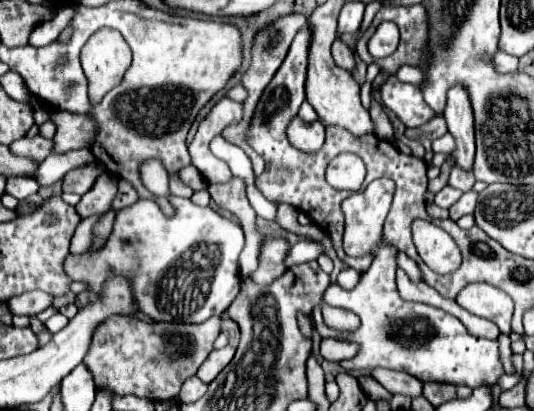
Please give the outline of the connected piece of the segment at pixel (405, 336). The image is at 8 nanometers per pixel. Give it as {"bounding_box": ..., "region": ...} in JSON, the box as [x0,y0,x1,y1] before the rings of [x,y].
{"bounding_box":[312,247,504,387],"region":[[[378,247],[376,257],[368,271],[360,275],[358,285],[352,291],[342,291],[340,287],[328,287],[324,301],[332,307],[344,307],[360,317],[360,327],[350,335],[334,335],[324,323],[320,307],[312,311],[314,327],[320,337],[340,339],[358,345],[358,353],[352,359],[340,361],[346,371],[360,369],[368,371],[374,367],[386,367],[396,371],[406,371],[420,381],[442,381],[478,387],[482,383],[494,385],[504,373],[502,361],[498,357],[498,341],[474,337],[462,327],[458,319],[444,313],[442,309],[430,307],[418,301],[404,301],[396,291],[396,249]]]}

